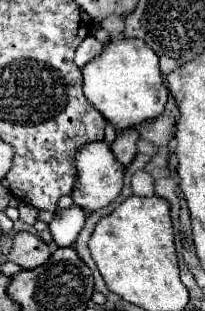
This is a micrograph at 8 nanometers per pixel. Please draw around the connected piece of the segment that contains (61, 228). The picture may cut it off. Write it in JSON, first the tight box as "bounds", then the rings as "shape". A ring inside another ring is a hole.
{"bounds":[50,205,86,247],"shape":[[[76,205],[68,209],[60,209],[50,223],[54,243],[58,247],[70,247],[76,241],[80,229],[84,227],[84,219],[86,219],[84,211],[80,211],[80,207]]]}

